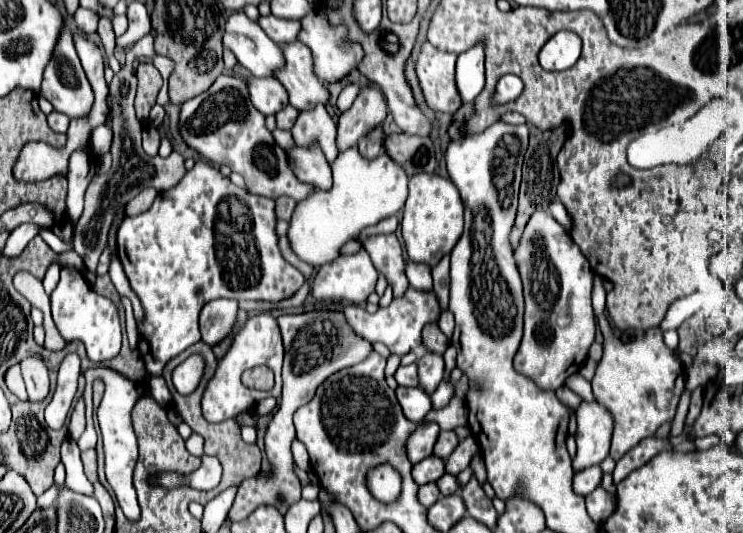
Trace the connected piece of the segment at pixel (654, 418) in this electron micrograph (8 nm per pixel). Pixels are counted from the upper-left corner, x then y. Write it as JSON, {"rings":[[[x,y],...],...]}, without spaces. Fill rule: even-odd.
{"rings":[[[595,307],[595,313],[605,335],[605,353],[591,385],[595,401],[613,415],[615,427],[609,457],[619,461],[631,447],[653,437],[663,423],[669,423],[675,417],[679,399],[685,391],[685,369],[677,359],[677,353],[663,343],[663,331],[659,327],[651,327],[637,339],[623,343],[613,335],[603,309]]]}

